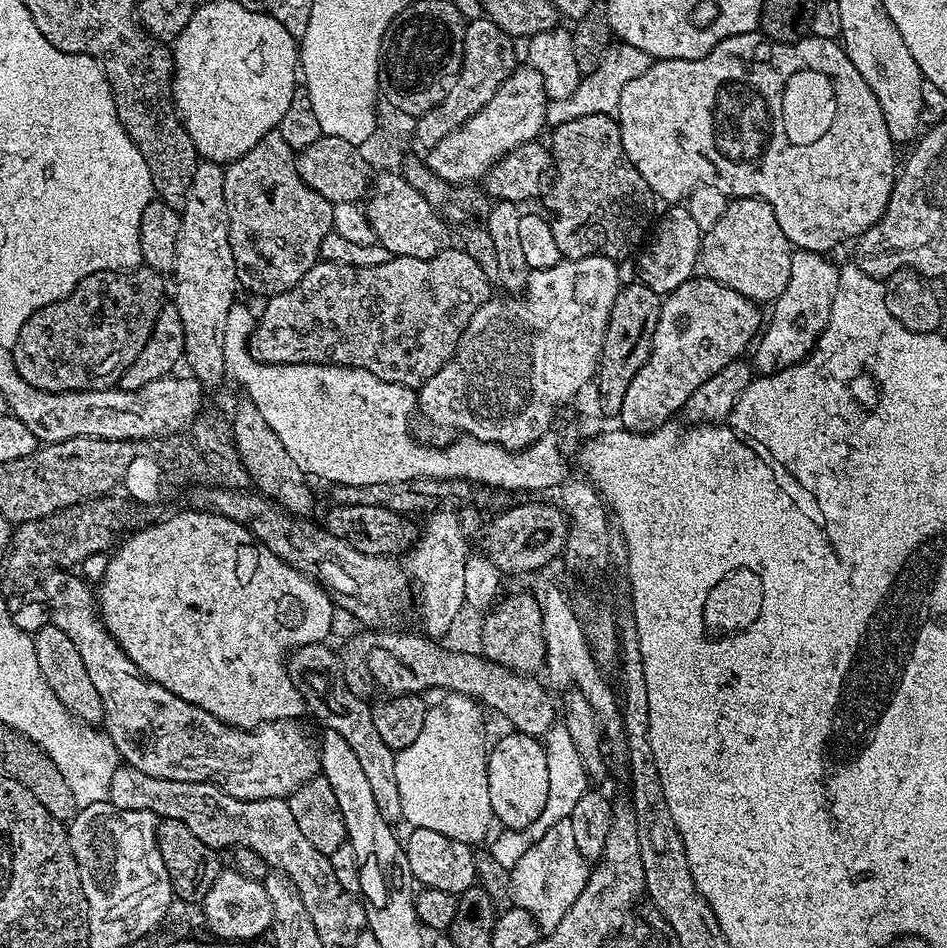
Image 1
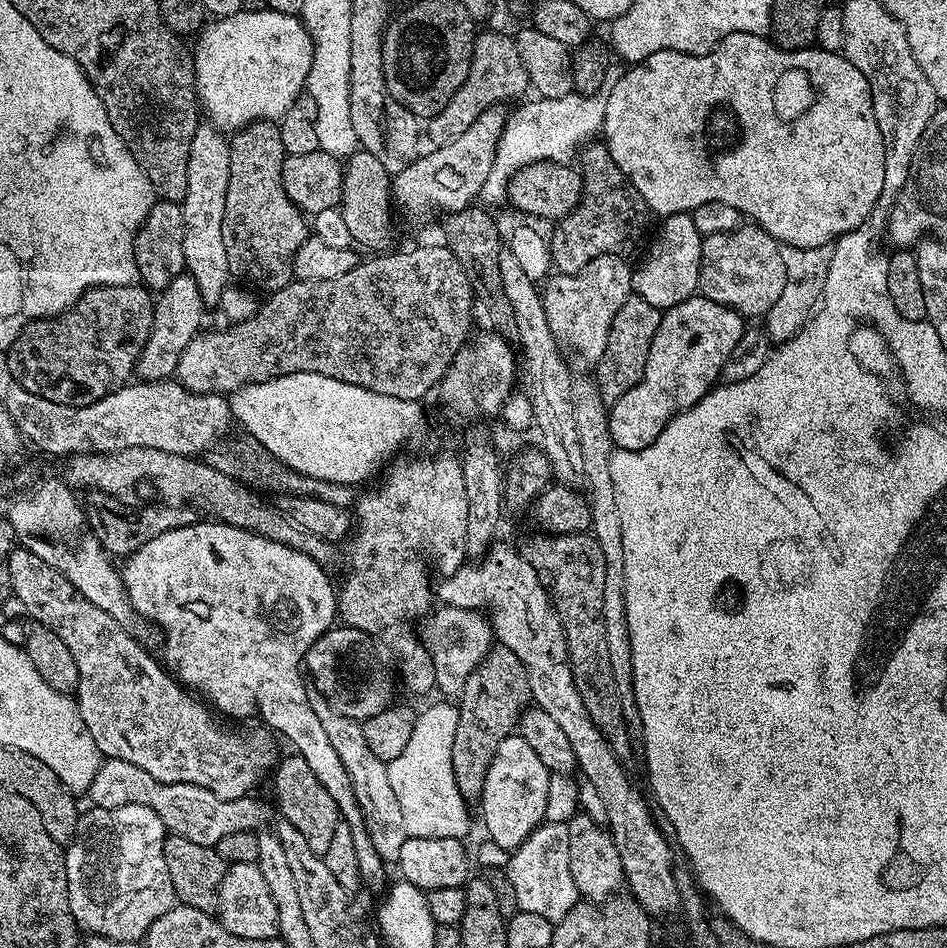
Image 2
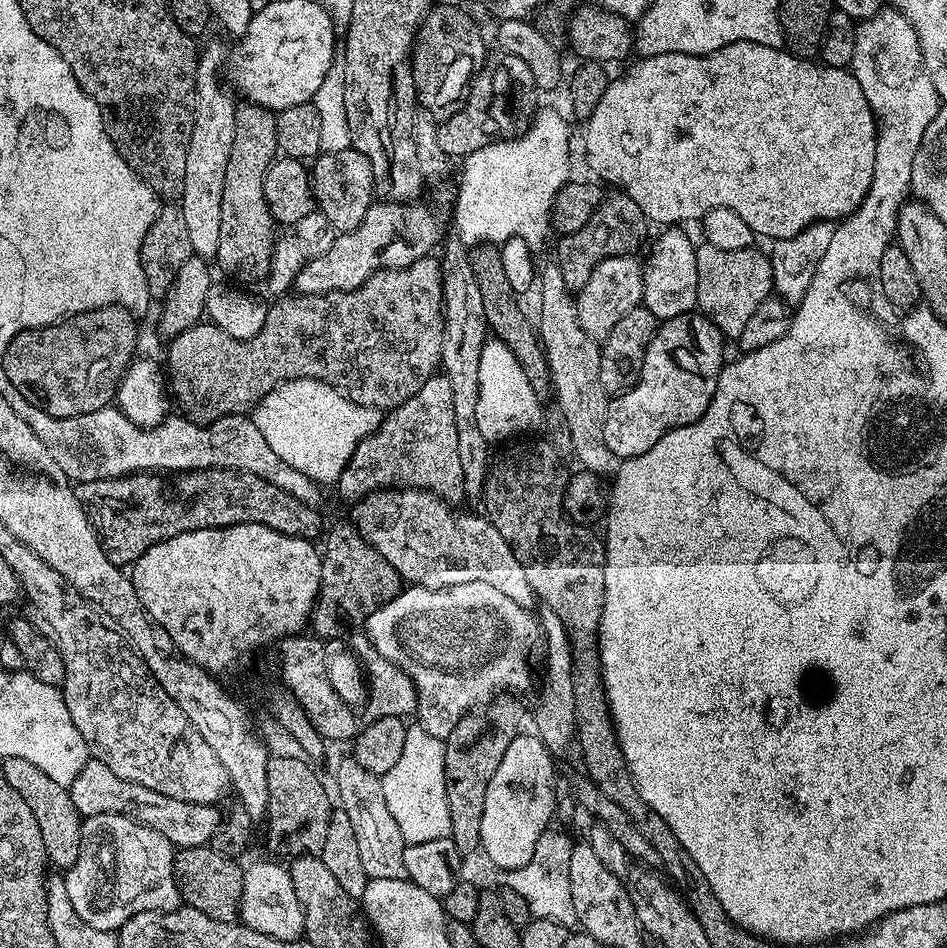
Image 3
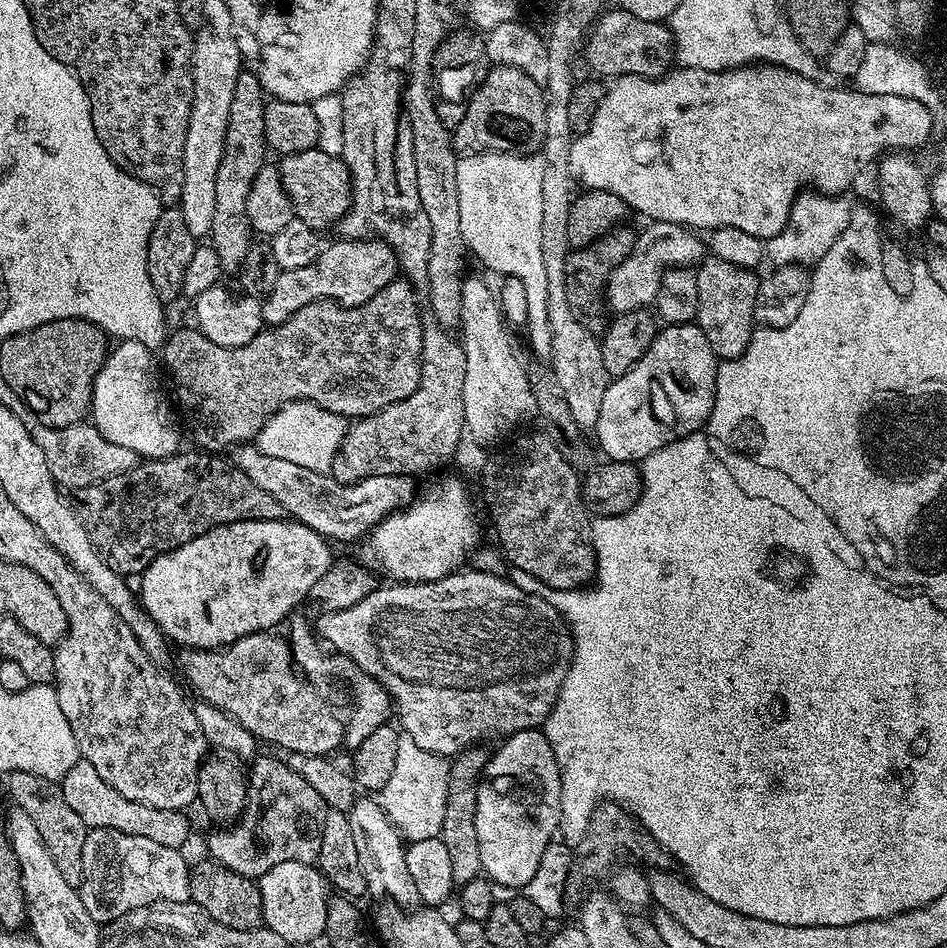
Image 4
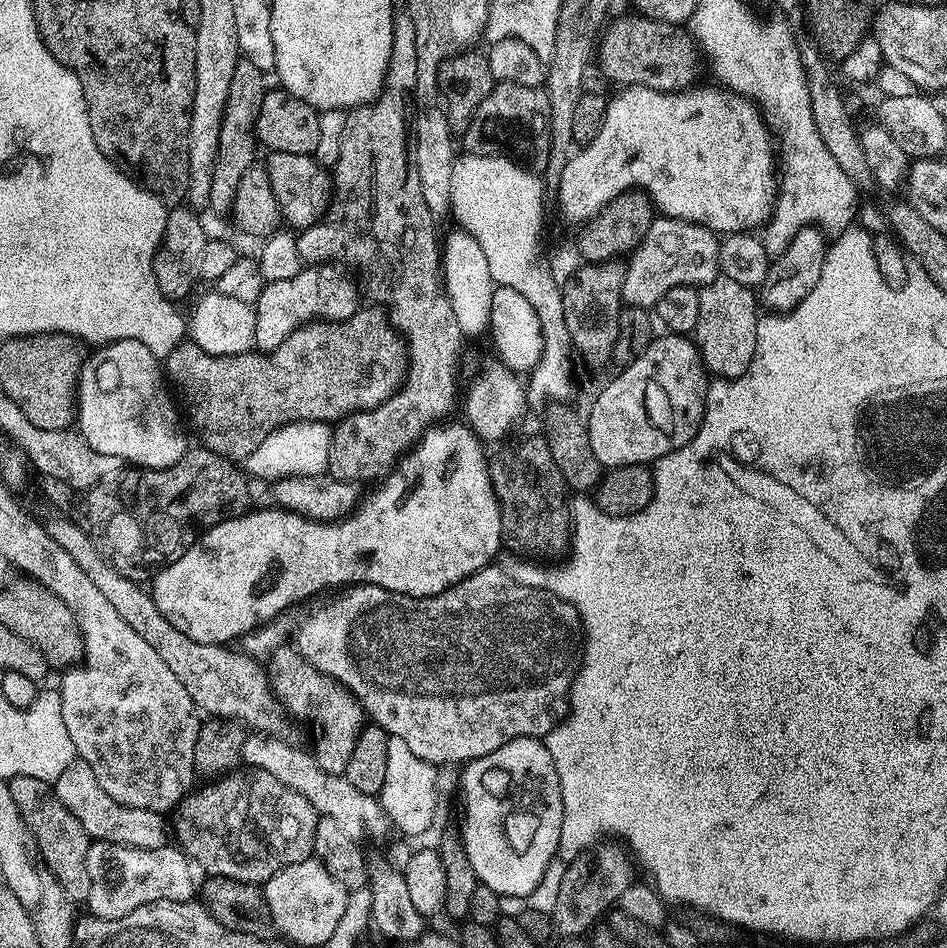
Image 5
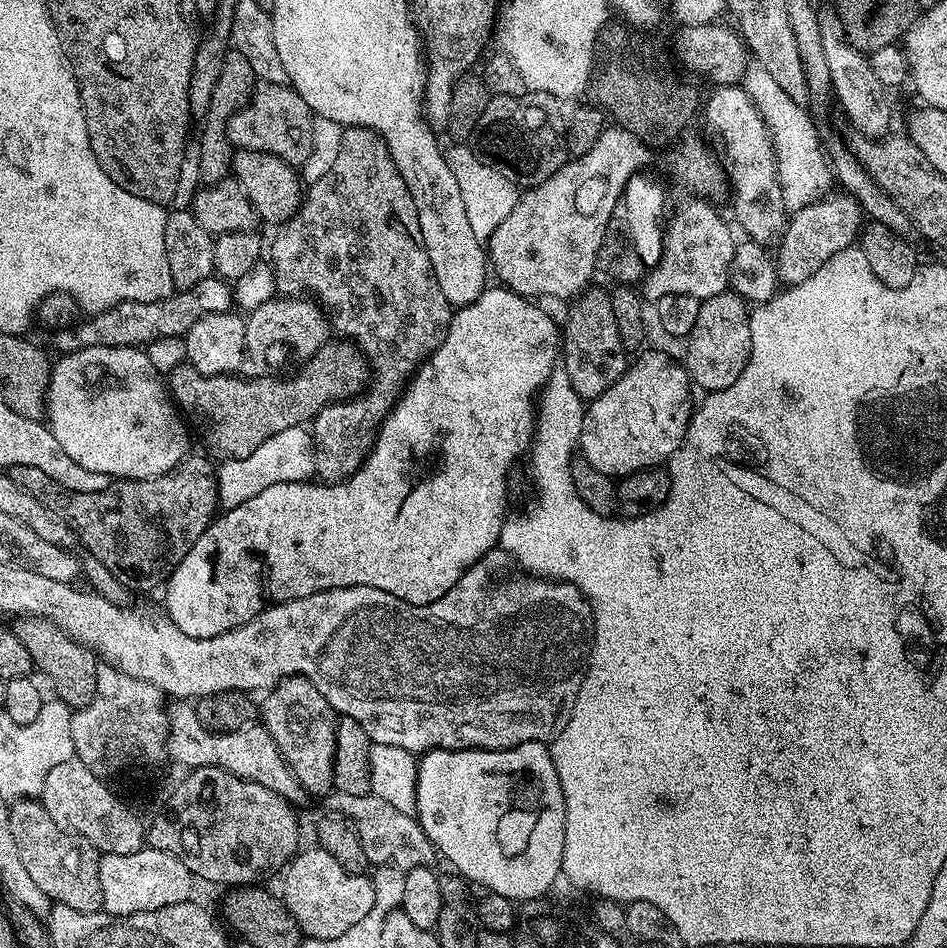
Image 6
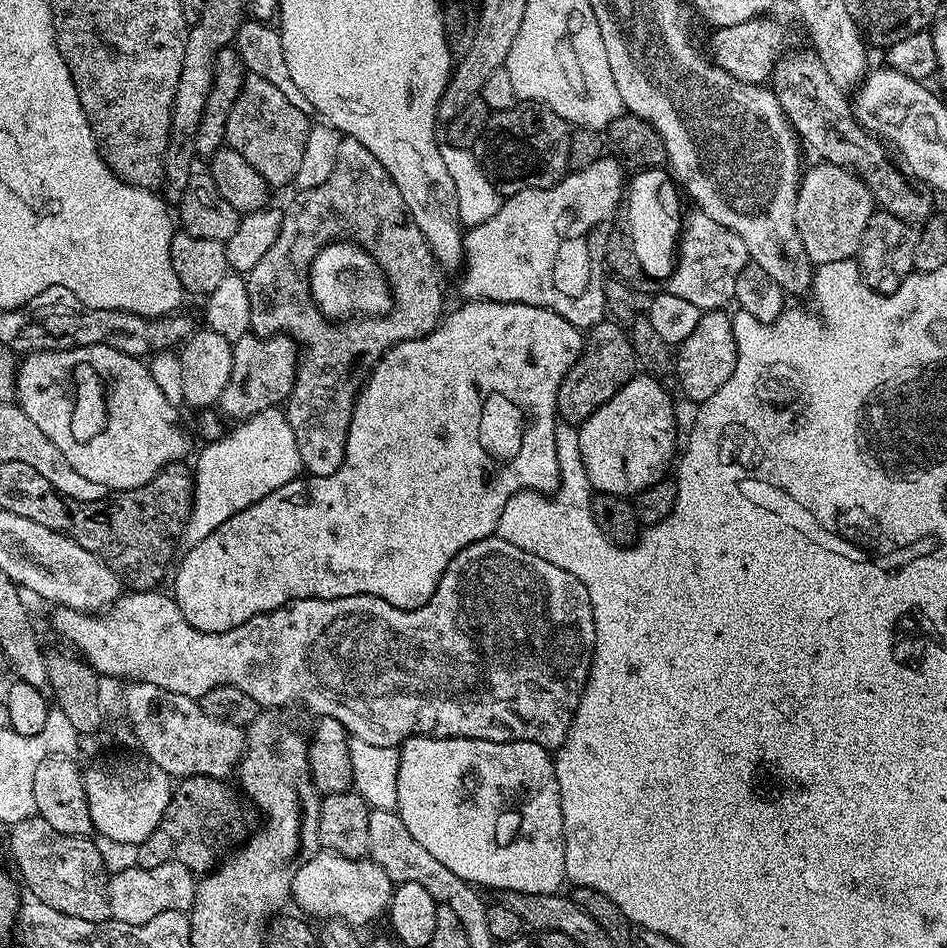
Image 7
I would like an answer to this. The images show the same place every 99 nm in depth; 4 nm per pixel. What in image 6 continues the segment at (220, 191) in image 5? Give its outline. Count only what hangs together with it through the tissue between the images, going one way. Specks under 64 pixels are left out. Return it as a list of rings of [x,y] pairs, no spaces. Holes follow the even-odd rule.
[[[229,50],[224,53],[222,74],[218,74],[218,86],[214,86],[208,113],[202,117],[204,129],[200,132],[200,176],[205,180],[205,185],[211,186],[220,180],[229,179],[234,146],[228,141],[228,123],[235,112],[242,110],[242,106],[250,102],[252,90],[257,83],[250,61],[241,52]]]

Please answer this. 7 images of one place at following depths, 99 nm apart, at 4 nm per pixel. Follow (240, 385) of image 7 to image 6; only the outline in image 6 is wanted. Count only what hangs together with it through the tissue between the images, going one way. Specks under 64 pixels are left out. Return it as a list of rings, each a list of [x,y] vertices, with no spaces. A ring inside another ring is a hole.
[[[277,295],[275,298],[266,301],[262,306],[251,309],[247,313],[245,324],[245,348],[244,361],[241,362],[239,371],[245,377],[253,376],[276,376],[276,368],[284,368],[287,364],[292,366],[303,365],[309,356],[313,356],[318,347],[318,339],[308,328],[320,328],[326,324],[326,316],[321,305],[315,299],[302,296]]]

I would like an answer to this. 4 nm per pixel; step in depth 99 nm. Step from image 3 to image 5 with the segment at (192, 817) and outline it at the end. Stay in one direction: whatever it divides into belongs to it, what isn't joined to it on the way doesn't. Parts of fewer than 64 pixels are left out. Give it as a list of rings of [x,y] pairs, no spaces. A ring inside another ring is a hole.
[[[79,758],[72,761],[66,770],[54,782],[54,791],[58,802],[82,822],[82,830],[93,841],[105,840],[111,844],[125,844],[127,848],[145,848],[154,850],[163,848],[169,843],[170,832],[166,827],[166,820],[159,812],[142,810],[141,808],[131,808],[122,806],[98,786],[98,778],[94,778],[94,770],[86,766],[86,762]]]

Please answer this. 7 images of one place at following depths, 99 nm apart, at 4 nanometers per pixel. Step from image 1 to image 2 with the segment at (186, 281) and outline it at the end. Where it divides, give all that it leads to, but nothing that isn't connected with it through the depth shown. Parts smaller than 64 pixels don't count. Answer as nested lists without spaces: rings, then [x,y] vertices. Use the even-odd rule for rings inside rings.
[[[197,127],[190,142],[190,162],[186,166],[184,210],[184,267],[198,282],[205,305],[219,305],[222,292],[230,284],[226,245],[222,242],[222,218],[226,214],[226,186],[230,186],[229,137],[219,128]]]

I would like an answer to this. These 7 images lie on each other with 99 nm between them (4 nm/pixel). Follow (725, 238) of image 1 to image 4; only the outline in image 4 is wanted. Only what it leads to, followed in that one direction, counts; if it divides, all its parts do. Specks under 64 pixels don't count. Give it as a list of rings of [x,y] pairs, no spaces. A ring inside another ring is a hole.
[[[713,255],[701,260],[695,273],[698,282],[695,323],[706,334],[706,342],[710,342],[717,358],[736,360],[746,350],[754,331],[754,302],[761,277],[751,268],[734,266],[734,262],[724,262]]]

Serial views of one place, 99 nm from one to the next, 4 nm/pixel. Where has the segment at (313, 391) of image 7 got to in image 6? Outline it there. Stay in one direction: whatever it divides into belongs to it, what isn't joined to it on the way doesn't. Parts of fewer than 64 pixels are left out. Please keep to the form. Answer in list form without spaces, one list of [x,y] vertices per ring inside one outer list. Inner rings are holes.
[[[345,127],[344,133],[342,134],[342,146],[338,150],[338,158],[335,160],[332,169],[323,178],[318,178],[318,182],[307,185],[306,195],[303,197],[299,210],[284,224],[279,225],[275,229],[275,232],[276,237],[272,240],[272,257],[270,257],[270,263],[272,273],[276,279],[277,293],[286,296],[309,296],[319,301],[330,317],[330,324],[333,324],[338,331],[345,332],[348,335],[345,337],[351,338],[354,341],[357,349],[364,353],[370,365],[370,383],[365,391],[347,400],[338,400],[335,404],[327,404],[310,424],[312,449],[314,450],[314,458],[316,459],[315,475],[324,482],[345,480],[353,476],[363,466],[364,459],[368,457],[368,451],[372,449],[372,441],[376,439],[376,431],[379,430],[380,424],[386,419],[389,412],[392,411],[392,405],[400,399],[400,394],[404,391],[412,373],[443,342],[444,335],[448,333],[448,324],[452,321],[454,308],[453,305],[449,304],[446,294],[442,294],[442,286],[438,286],[438,278],[434,278],[430,254],[424,245],[419,216],[416,213],[416,203],[412,200],[410,190],[406,186],[402,174],[398,172],[398,166],[392,161],[390,150],[379,132],[375,132],[369,128]],[[352,272],[364,272],[364,276],[360,276],[356,280],[356,276]],[[356,284],[358,287],[364,288],[364,296],[362,293],[356,292]]]

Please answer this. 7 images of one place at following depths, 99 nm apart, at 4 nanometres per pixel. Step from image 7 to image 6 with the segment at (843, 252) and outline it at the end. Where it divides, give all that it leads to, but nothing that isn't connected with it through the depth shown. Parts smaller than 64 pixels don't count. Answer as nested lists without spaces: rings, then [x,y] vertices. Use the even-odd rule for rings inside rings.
[[[829,194],[823,200],[816,200],[810,206],[791,213],[784,229],[784,234],[778,241],[780,253],[777,251],[774,256],[776,274],[781,285],[791,286],[806,282],[806,278],[810,278],[810,274],[814,274],[814,270],[818,270],[818,266],[822,266],[822,262],[830,262],[830,258],[834,258],[834,254],[838,254],[838,250],[846,250],[857,243],[862,227],[860,204],[853,196],[847,194],[836,195]]]

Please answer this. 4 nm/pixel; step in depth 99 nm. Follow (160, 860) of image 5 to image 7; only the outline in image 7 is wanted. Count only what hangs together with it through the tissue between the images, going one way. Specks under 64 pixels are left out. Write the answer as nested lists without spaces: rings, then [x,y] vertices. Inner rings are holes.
[[[159,864],[153,868],[131,866],[121,872],[113,871],[108,881],[108,901],[111,919],[141,924],[158,918],[166,910],[188,912],[194,902],[197,877],[181,864]]]

